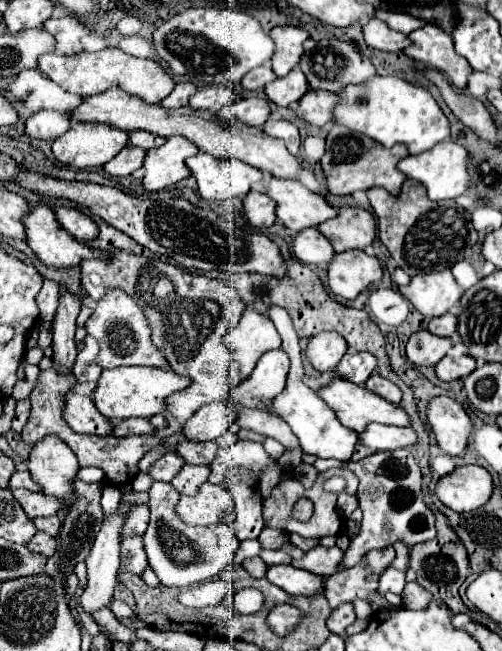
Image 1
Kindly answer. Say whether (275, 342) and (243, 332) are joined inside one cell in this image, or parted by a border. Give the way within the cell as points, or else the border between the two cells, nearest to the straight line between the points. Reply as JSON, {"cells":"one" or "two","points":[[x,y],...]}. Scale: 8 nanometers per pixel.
{"cells":"one","points":[[259,333]]}

